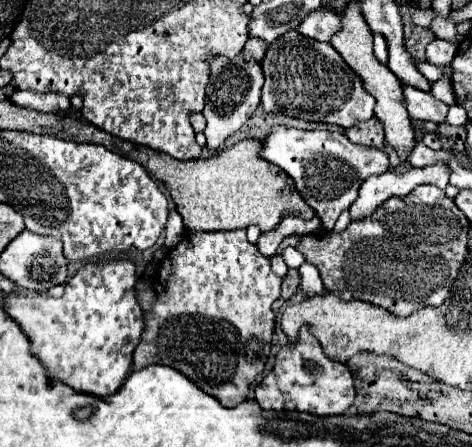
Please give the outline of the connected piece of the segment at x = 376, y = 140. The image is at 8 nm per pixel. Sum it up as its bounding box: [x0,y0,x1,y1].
[346,118,384,148]

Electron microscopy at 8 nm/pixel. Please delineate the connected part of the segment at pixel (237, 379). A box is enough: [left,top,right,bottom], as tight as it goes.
[132,230,282,408]

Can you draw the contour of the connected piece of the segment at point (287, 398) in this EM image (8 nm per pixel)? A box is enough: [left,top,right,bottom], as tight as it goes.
[254,324,356,416]

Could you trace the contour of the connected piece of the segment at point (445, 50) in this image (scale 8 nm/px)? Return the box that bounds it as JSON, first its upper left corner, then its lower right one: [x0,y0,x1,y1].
[426,38,456,66]

